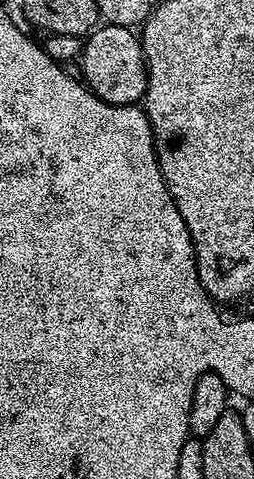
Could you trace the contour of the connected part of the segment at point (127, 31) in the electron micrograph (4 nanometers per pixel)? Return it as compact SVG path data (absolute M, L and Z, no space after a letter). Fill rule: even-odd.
M98 24L97 28L84 38L81 57L85 66L82 67L80 76L99 99L112 105L135 105L144 98L145 56L141 52L140 36L130 26Z

